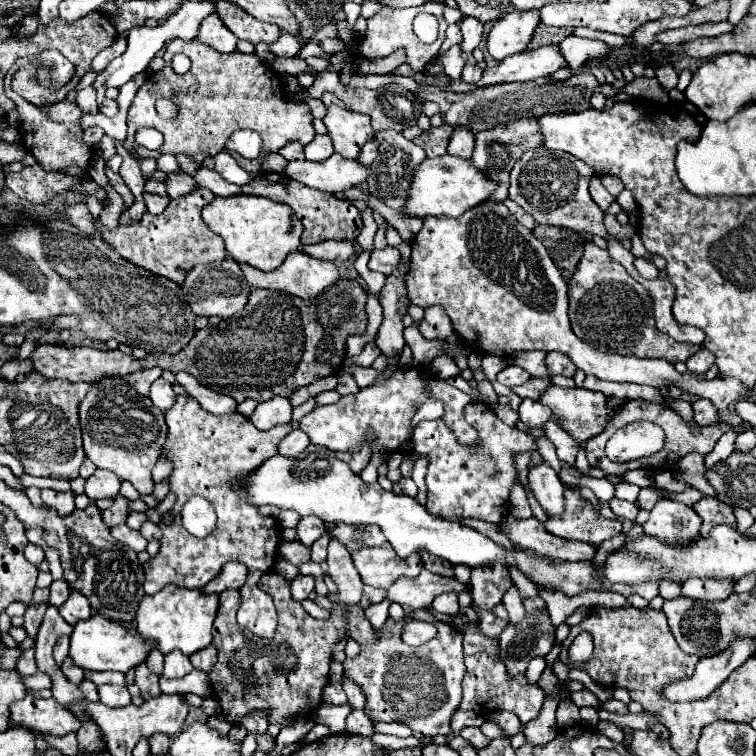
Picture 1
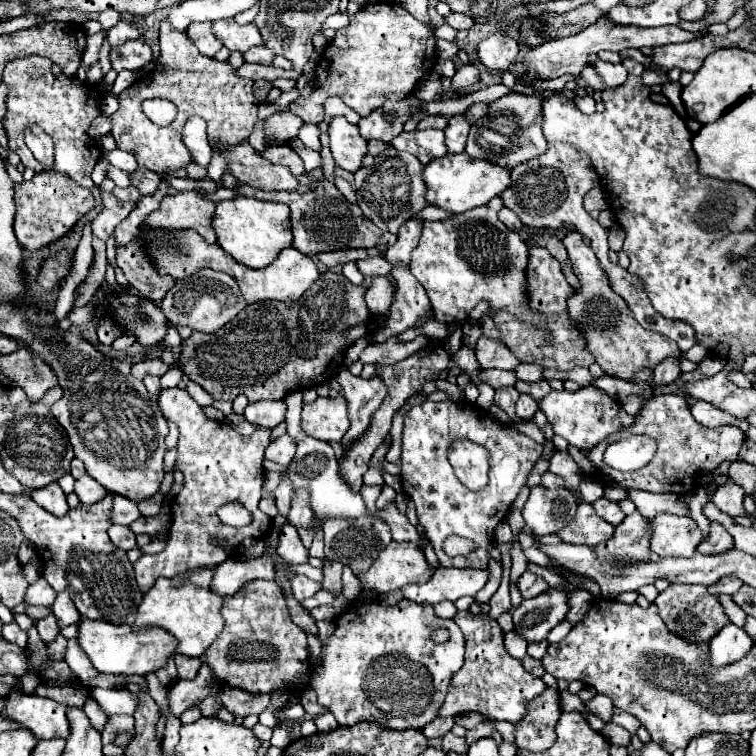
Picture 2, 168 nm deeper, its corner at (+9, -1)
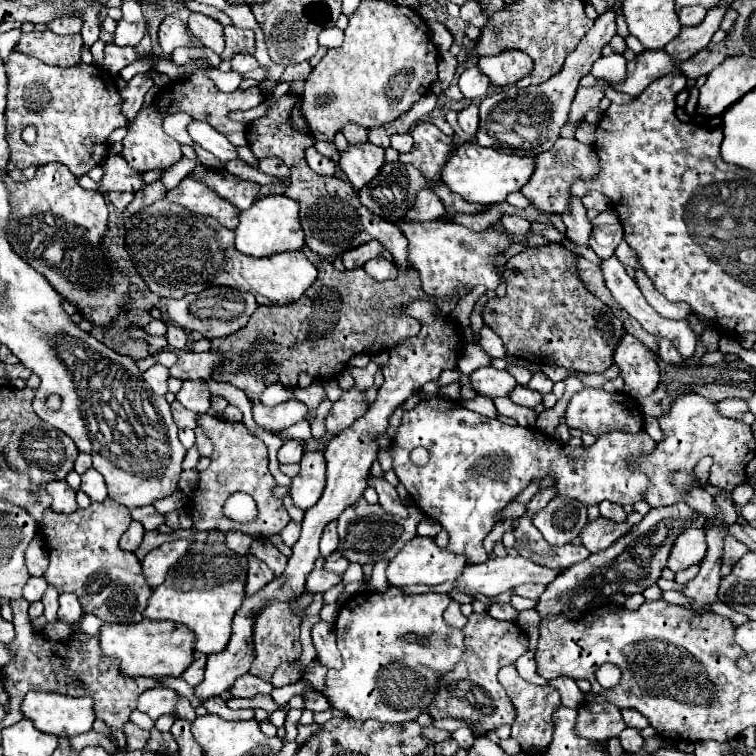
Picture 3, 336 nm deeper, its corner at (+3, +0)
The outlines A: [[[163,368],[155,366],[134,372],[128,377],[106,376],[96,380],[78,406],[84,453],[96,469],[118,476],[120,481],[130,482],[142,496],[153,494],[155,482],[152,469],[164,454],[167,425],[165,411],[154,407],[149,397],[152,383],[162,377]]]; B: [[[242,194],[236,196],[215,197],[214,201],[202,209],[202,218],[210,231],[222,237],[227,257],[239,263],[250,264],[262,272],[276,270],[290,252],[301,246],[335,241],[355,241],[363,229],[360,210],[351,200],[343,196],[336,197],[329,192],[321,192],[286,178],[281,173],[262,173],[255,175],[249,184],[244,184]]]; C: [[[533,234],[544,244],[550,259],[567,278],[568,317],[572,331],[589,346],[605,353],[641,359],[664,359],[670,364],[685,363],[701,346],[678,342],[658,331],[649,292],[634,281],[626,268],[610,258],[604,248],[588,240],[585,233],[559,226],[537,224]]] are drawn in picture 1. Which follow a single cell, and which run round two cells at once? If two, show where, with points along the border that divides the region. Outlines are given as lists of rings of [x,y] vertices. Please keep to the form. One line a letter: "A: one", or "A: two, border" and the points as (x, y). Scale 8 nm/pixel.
A: two, border (125, 377), (125, 380), (139, 394), (148, 396)
B: two, border (242, 194), (262, 195), (274, 201), (285, 203), (294, 212), (301, 224), (301, 245)
C: two, border (588, 240), (583, 245), (580, 259), (574, 271), (568, 276)

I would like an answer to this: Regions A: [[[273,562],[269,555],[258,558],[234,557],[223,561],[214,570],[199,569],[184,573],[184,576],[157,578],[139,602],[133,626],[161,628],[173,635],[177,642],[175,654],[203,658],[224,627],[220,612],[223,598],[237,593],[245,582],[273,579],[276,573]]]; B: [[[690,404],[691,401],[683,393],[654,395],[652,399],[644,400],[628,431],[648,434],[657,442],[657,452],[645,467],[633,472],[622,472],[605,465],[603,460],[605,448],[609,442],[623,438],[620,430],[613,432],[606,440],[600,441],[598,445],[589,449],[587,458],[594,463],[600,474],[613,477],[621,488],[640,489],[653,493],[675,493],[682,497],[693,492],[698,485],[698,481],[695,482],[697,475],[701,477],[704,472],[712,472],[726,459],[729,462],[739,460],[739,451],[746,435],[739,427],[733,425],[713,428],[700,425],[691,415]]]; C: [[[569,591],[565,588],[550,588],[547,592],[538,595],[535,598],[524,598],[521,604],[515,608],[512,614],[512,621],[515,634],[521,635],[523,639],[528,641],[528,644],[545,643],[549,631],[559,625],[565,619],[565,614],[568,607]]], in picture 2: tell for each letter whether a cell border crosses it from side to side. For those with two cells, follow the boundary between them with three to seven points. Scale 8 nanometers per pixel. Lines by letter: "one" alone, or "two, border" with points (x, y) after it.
A: two, border (214, 570), (209, 587), (223, 597)
B: one
C: one

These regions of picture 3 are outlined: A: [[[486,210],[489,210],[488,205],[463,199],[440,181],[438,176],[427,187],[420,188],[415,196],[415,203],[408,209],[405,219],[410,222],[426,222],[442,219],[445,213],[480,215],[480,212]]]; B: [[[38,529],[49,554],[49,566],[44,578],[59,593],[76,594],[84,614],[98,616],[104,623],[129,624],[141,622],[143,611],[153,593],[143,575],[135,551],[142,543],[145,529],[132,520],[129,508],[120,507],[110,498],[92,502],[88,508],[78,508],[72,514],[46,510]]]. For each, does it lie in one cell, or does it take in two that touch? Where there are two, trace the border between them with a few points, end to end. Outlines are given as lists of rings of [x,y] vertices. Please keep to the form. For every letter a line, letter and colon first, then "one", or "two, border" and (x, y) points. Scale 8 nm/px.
A: two, border (439, 181), (435, 184), (433, 191), (442, 202), (446, 212)
B: two, border (132, 520), (120, 536), (118, 545), (123, 550), (133, 553)

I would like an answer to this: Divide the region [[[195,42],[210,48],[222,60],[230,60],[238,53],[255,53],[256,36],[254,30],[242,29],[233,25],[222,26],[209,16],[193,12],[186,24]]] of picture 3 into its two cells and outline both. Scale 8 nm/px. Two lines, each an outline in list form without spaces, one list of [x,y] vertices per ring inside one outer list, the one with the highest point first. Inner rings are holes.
[[[193,12],[186,27],[195,42],[200,42],[215,54],[219,55],[225,49],[224,26],[213,18]]]
[[[233,25],[224,26],[225,49],[218,55],[221,61],[231,61],[231,58],[238,53],[253,55],[256,51],[255,37],[254,30],[244,30]]]

